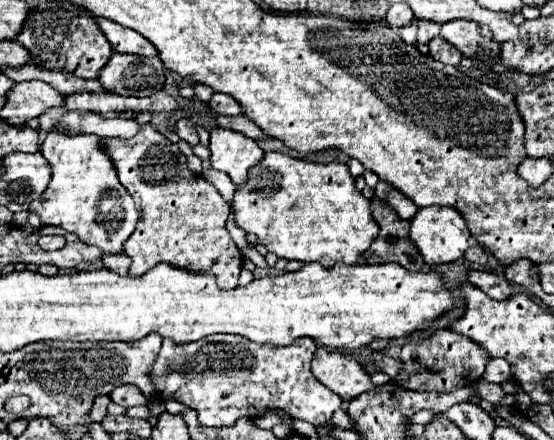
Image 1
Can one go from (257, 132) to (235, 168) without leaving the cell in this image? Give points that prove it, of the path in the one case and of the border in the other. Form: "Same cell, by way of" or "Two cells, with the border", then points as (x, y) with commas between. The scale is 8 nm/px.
Two cells, with the border (217, 126), (224, 127), (225, 129), (232, 129), (233, 131), (238, 131), (239, 133), (243, 133), (243, 135), (246, 135), (247, 137), (254, 139)

